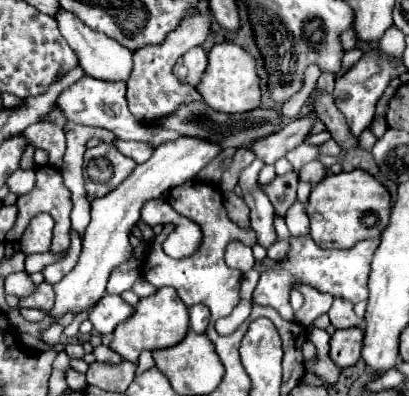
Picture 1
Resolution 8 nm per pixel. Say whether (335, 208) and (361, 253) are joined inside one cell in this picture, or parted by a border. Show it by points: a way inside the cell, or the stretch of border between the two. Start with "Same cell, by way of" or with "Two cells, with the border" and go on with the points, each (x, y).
Two cells, with the border (309, 235), (314, 239), (314, 242), (320, 248), (325, 249), (350, 249), (353, 248), (356, 244), (362, 242), (362, 240), (379, 238)

